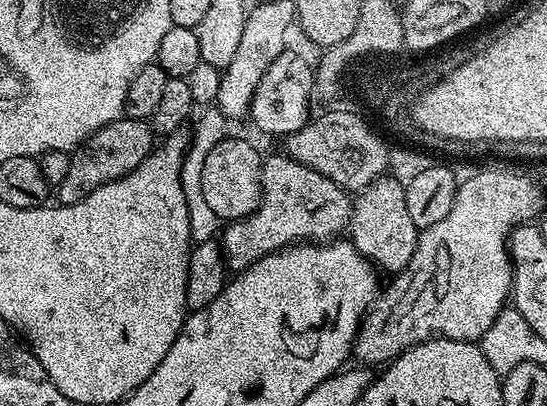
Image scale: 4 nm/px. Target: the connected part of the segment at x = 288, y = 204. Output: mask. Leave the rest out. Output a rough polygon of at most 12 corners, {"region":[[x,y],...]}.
{"region":[[267,156],[257,210],[222,229],[228,269],[351,223],[347,189]]}

